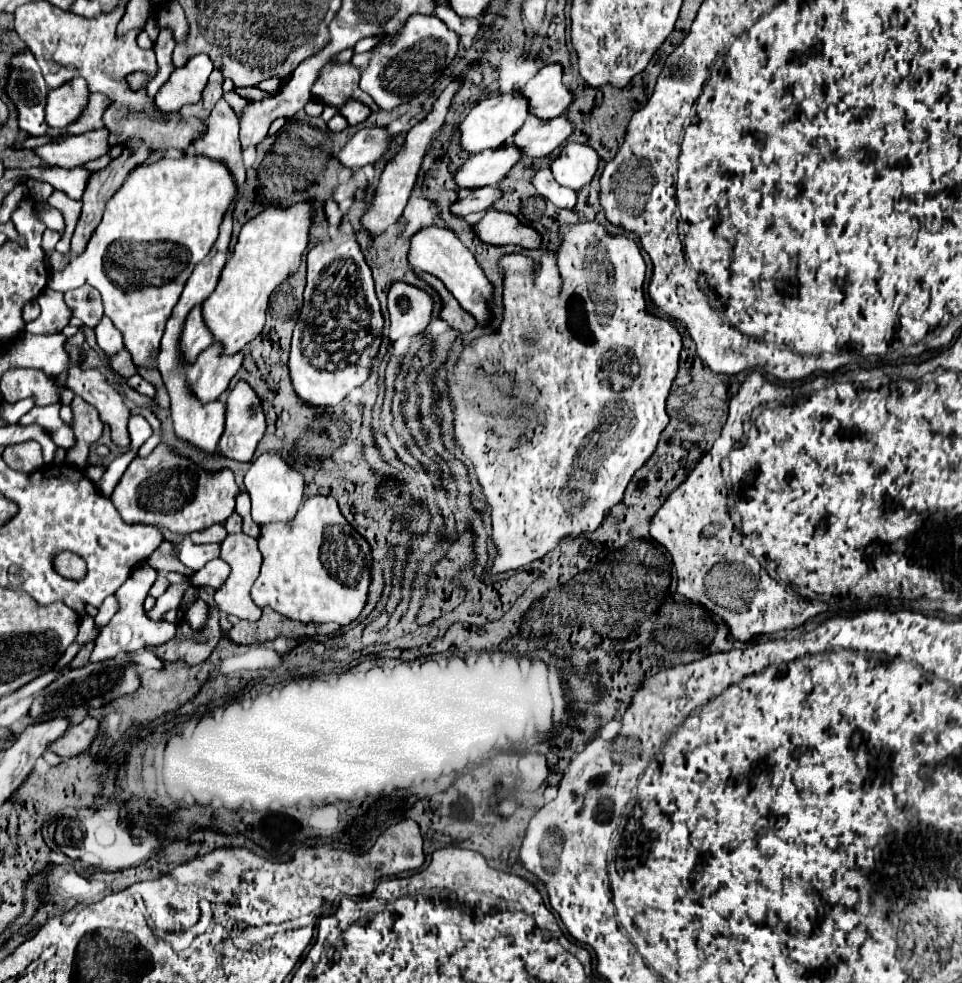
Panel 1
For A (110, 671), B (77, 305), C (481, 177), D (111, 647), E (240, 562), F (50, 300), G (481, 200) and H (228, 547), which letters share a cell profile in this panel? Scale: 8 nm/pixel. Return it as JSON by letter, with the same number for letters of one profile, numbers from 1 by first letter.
{"A":1,"B":2,"C":3,"D":4,"E":5,"F":6,"G":7,"H":5}

